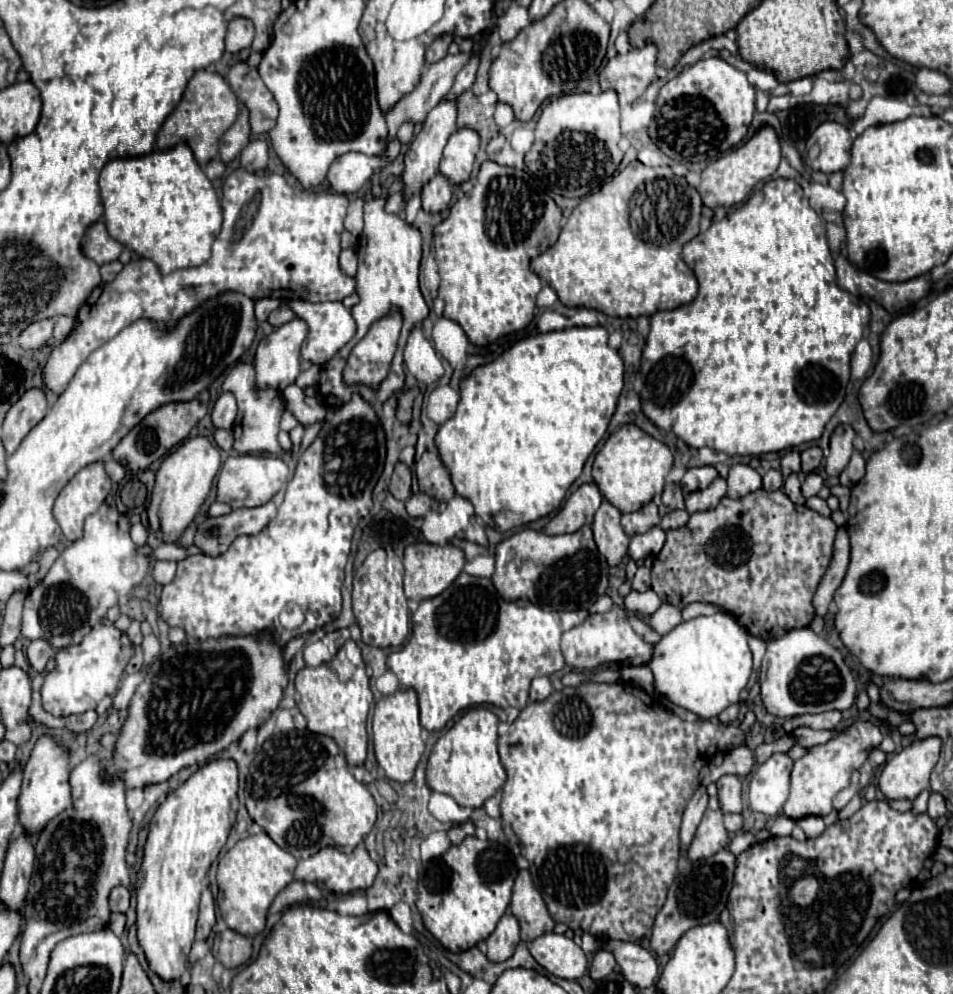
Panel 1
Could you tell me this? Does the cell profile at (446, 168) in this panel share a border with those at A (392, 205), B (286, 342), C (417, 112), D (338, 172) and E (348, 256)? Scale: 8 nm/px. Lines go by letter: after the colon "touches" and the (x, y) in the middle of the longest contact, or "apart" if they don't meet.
A: apart
B: apart
C: apart
D: apart
E: apart

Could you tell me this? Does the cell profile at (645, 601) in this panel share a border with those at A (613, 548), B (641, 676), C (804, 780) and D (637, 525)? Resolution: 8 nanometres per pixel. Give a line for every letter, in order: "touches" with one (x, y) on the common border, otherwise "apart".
A: apart
B: apart
C: apart
D: apart

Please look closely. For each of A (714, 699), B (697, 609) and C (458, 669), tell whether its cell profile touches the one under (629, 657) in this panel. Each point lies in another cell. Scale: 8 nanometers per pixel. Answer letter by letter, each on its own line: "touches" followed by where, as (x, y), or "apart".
A: touches (651, 655)
B: apart
C: touches (561, 637)

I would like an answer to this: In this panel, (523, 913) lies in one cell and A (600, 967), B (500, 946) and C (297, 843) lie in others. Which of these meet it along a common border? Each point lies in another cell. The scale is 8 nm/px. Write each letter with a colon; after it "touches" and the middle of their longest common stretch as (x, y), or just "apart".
A: apart
B: touches (517, 922)
C: apart

